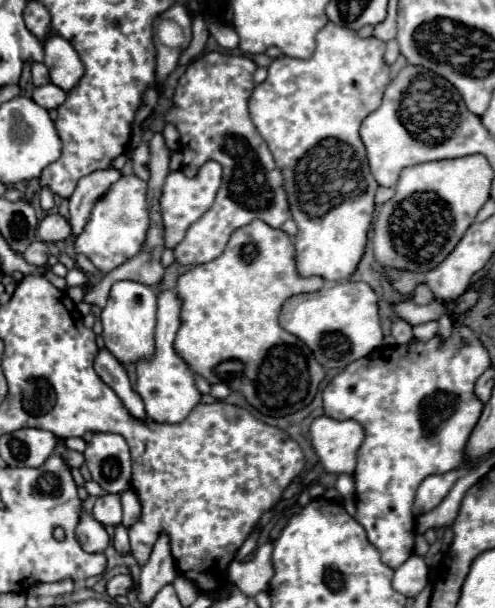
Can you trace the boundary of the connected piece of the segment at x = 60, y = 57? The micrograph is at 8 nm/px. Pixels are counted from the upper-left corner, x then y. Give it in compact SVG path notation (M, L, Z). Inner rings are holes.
M53 36L45 40L45 52L51 82L65 92L75 88L75 84L79 84L79 80L83 78L83 62L79 60L71 44L61 36Z

